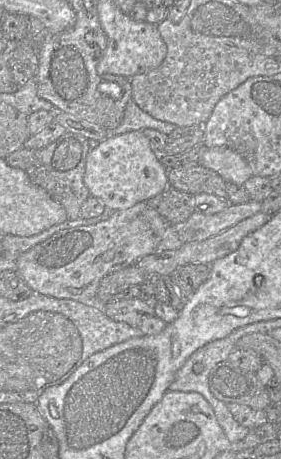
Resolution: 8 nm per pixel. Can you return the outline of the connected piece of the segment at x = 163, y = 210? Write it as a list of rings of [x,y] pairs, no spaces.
[[[167,188],[146,203],[168,224],[184,222],[194,213],[193,195],[172,188]]]

